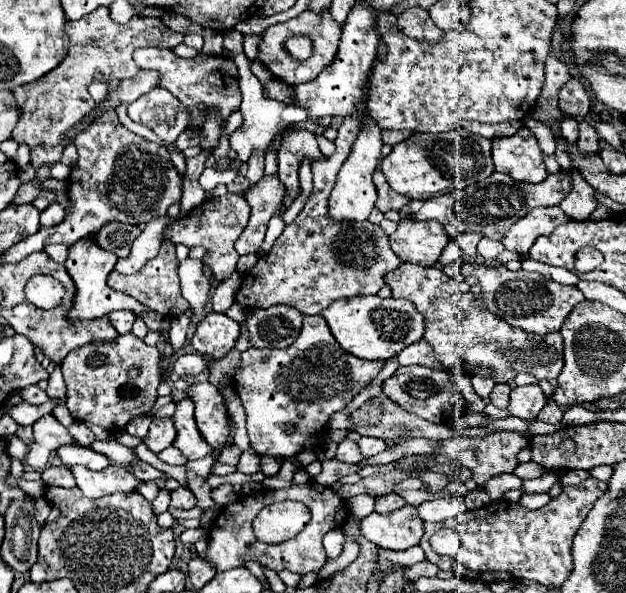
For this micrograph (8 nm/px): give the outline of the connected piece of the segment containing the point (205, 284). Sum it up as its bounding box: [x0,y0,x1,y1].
[179,260,209,318]

